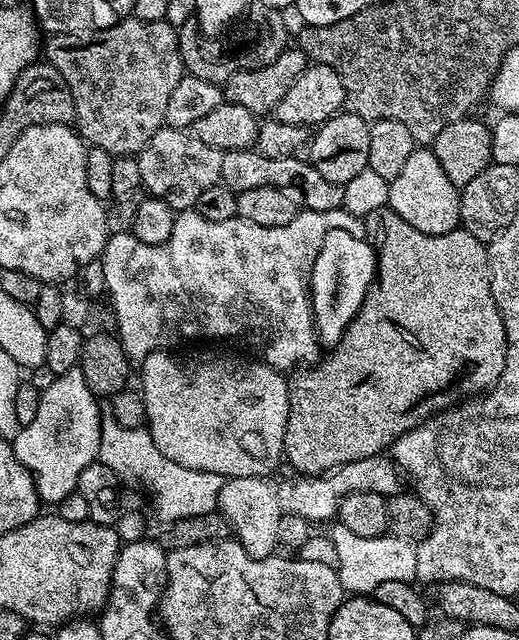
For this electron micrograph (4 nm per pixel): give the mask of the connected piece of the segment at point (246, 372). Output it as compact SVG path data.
M156 350L148 354L142 360L142 374L138 390L144 395L145 410L147 416L146 427L153 434L154 442L161 452L165 454L174 464L182 468L198 469L202 472L214 472L221 475L225 480L230 478L268 478L279 468L284 458L284 441L286 440L286 420L290 412L290 400L288 399L289 379L281 371L274 369L263 360L256 362L243 362L240 358L212 358L209 362L200 362L193 370L187 370L178 359L175 353Z

